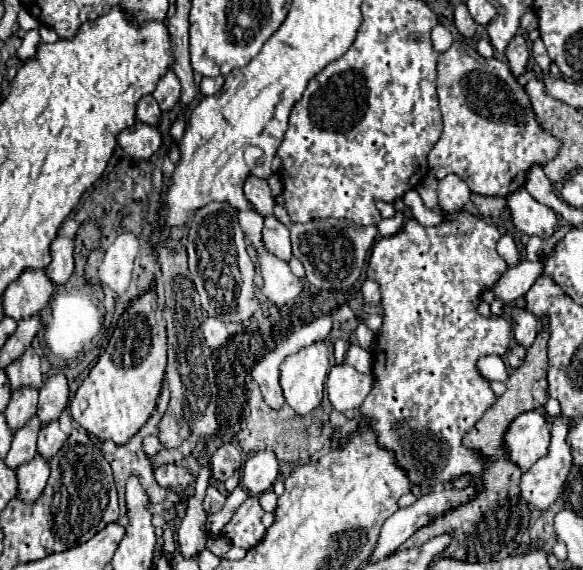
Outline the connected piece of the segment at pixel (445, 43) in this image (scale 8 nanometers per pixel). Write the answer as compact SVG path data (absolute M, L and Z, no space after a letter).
M437 25L431 31L431 41L433 41L433 49L437 49L439 53L447 51L453 45L453 37L451 37L451 33L443 25Z

